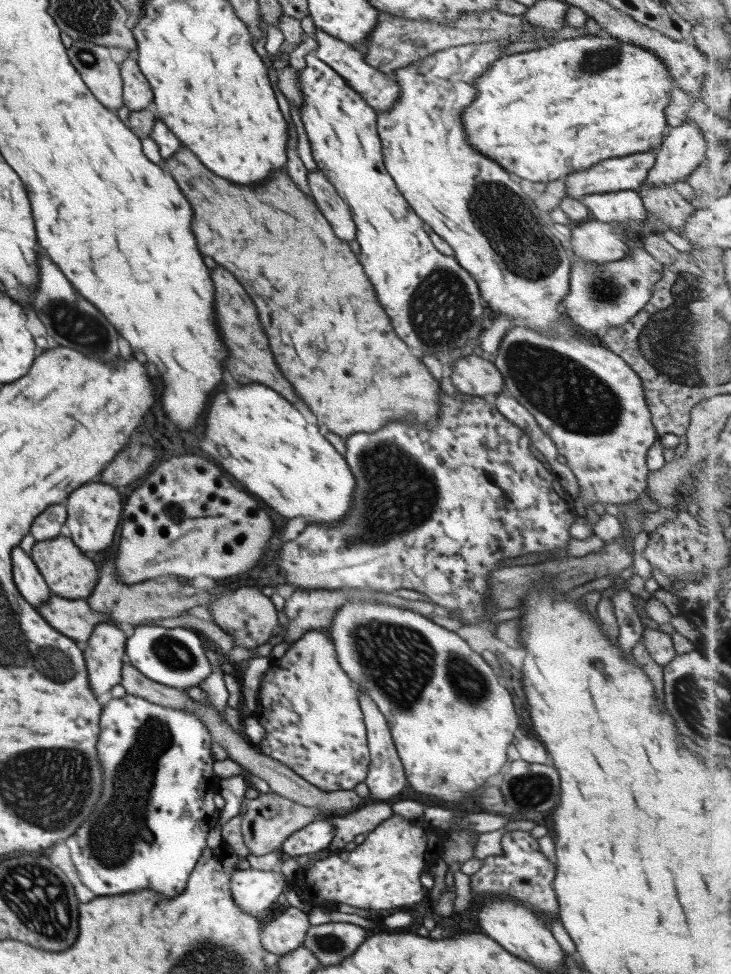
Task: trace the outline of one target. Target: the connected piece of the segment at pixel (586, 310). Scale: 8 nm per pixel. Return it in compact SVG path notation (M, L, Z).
M634 248L628 257L601 264L582 261L573 253L569 258L568 291L561 300L563 312L578 328L598 336L610 326L626 324L639 313L662 275L662 264L641 248Z

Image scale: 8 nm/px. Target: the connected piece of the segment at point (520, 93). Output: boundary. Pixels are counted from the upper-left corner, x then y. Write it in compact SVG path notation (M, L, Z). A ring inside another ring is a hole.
M581 35L573 39L560 39L560 41L551 45L545 44L525 52L501 55L489 65L485 72L474 78L472 85L475 89L474 97L460 114L461 124L468 144L485 158L496 162L514 179L545 184L554 180L563 180L563 177L567 177L571 172L585 171L585 169L597 165L598 162L605 159L626 157L633 153L642 153L653 149L657 150L662 143L663 128L667 125L664 108L669 102L668 92L675 88L666 66L652 52L648 52L648 50L634 44L621 43L612 36L606 38L605 36L597 37L592 35Z

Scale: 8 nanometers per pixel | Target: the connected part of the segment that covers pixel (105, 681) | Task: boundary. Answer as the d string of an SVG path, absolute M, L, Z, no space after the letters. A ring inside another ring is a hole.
M99 623L82 645L87 682L98 699L107 697L110 688L120 682L125 641L117 624Z

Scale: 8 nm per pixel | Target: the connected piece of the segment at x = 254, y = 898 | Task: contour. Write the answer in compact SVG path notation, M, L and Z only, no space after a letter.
M237 869L230 874L230 891L242 911L250 915L265 912L288 887L285 876L277 869Z

